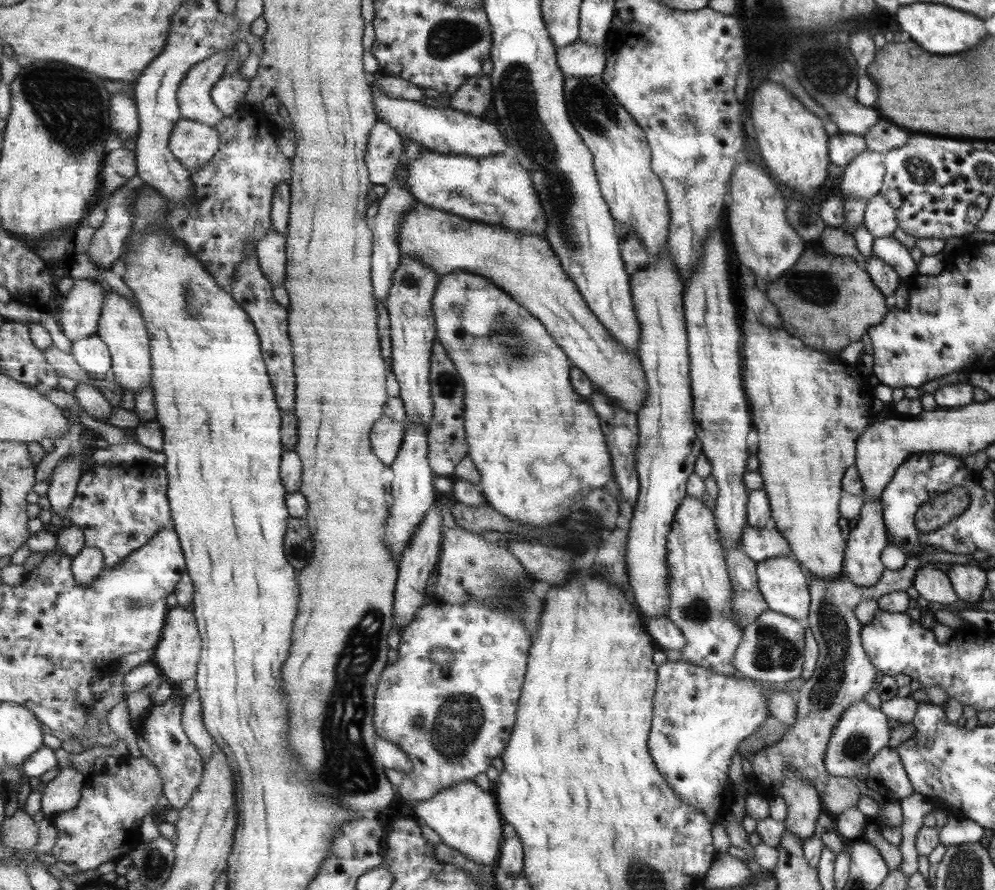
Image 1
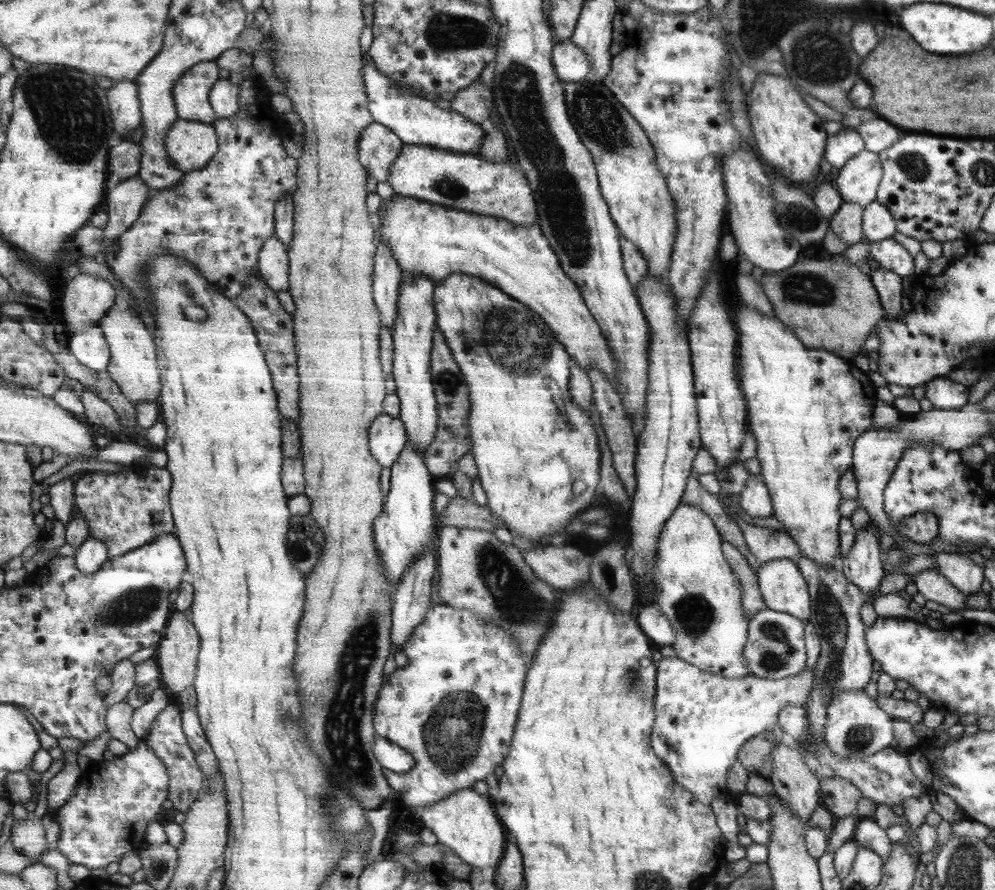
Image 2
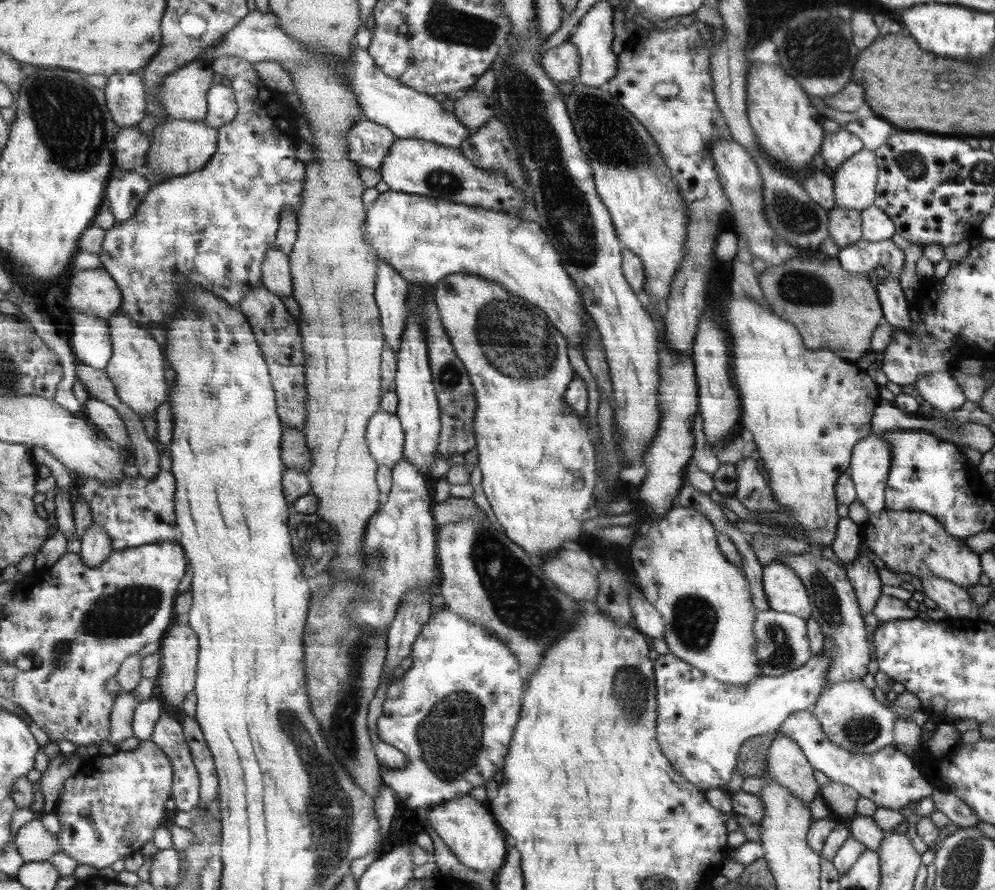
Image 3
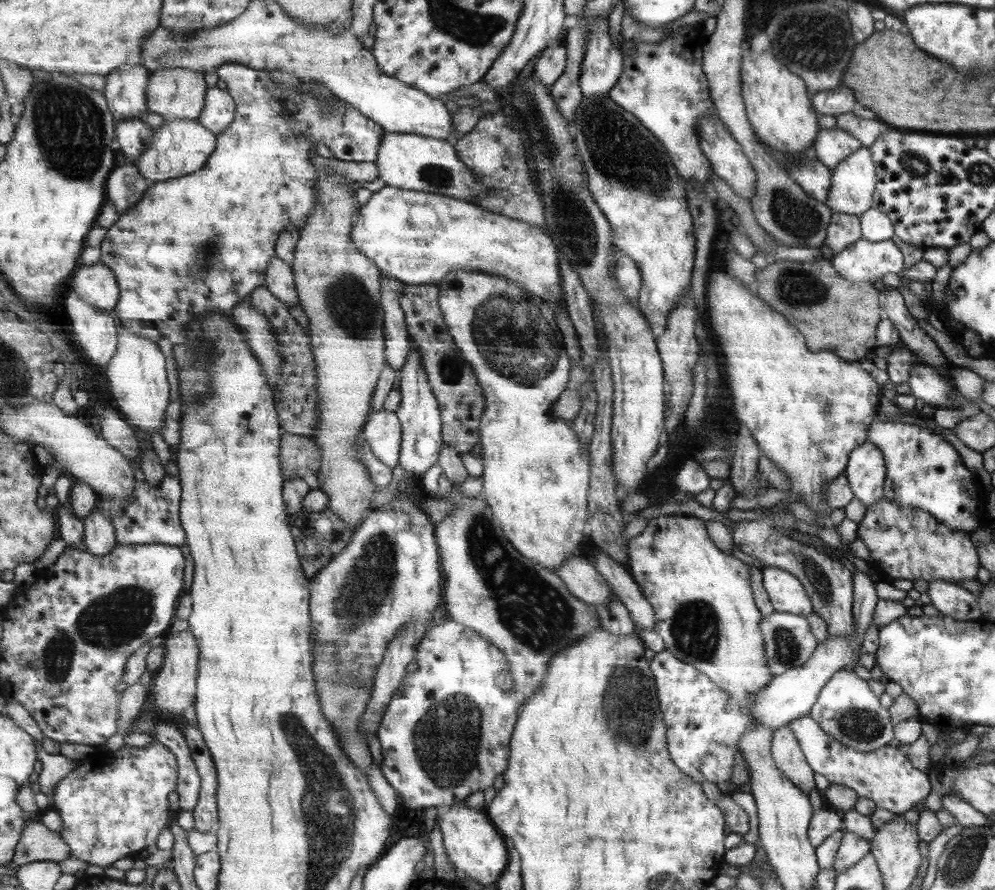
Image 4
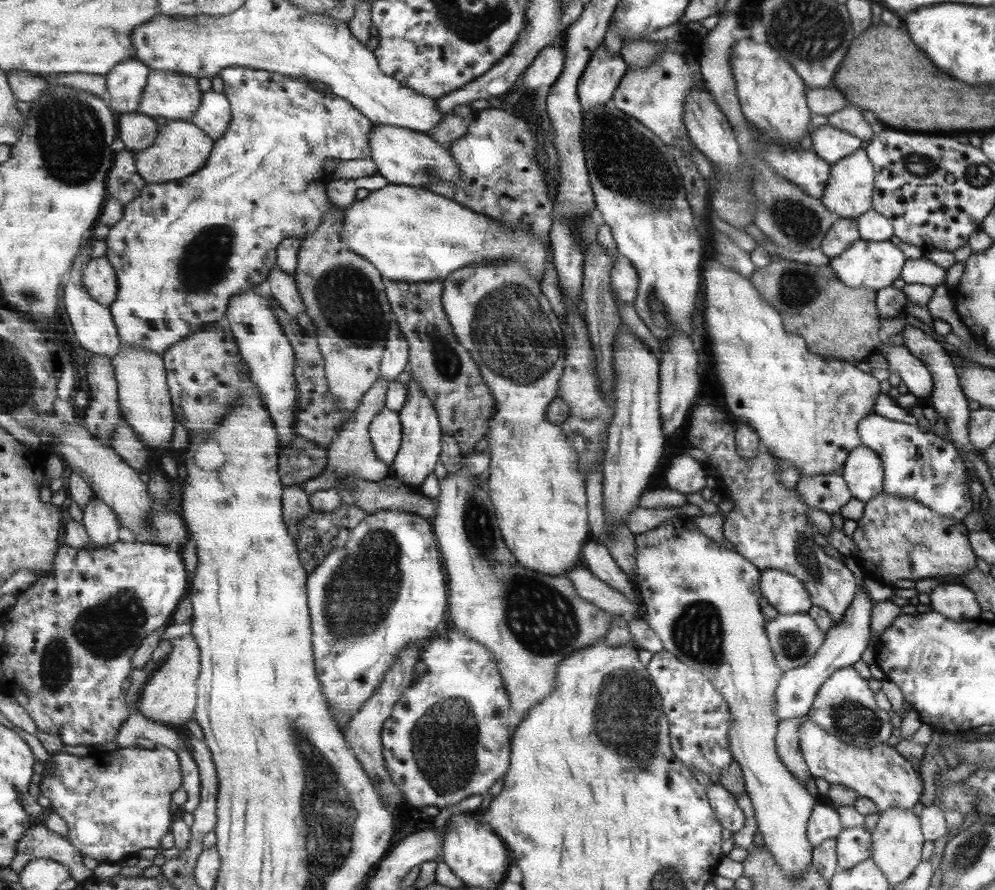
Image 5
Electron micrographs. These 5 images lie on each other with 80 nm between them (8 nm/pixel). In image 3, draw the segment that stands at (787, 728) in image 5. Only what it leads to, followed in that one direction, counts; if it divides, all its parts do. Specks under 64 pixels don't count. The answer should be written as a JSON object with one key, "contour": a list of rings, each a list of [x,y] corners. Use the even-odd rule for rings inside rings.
{"contour":[[[779,730],[766,748],[765,762],[770,775],[805,804],[818,795],[814,769],[796,742]]]}

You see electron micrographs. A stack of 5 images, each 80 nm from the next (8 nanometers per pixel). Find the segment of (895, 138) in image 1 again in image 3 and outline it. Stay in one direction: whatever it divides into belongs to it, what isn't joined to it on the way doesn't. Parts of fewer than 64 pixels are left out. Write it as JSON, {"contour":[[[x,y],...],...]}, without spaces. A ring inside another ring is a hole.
{"contour":[[[867,117],[865,119],[856,119],[846,124],[842,124],[840,128],[847,132],[853,133],[853,136],[859,137],[863,142],[864,149],[875,151],[883,142],[887,142],[886,138],[895,130],[892,125],[879,120],[879,118]]]}

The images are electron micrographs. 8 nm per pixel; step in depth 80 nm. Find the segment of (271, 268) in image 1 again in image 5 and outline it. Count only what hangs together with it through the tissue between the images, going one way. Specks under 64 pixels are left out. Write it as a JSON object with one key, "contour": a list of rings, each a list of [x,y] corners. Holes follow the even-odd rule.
{"contour":[[[278,264],[272,268],[266,282],[271,295],[282,305],[290,316],[299,316],[306,312],[306,306],[299,292],[296,278],[287,274]]]}

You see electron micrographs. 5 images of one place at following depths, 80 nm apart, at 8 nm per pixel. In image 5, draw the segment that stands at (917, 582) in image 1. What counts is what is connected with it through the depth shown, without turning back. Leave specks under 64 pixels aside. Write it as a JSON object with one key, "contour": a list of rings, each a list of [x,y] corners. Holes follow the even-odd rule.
{"contour":[[[939,584],[929,595],[930,610],[949,621],[974,621],[979,616],[975,594],[961,584]]]}

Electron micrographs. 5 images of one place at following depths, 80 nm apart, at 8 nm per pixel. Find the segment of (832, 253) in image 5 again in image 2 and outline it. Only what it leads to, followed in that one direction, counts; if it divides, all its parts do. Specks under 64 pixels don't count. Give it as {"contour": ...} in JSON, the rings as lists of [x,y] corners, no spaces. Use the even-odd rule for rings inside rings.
{"contour":[[[842,202],[839,210],[828,220],[829,229],[847,246],[860,242],[863,235],[863,207]]]}

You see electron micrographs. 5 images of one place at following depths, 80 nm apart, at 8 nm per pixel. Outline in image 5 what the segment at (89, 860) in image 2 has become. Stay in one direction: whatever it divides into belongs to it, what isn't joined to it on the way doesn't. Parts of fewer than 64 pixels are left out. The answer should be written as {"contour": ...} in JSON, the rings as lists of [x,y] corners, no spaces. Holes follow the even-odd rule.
{"contour":[[[162,744],[156,745],[153,749],[145,749],[137,746],[131,748],[119,748],[117,751],[109,751],[101,748],[91,752],[86,757],[74,756],[73,754],[61,751],[60,753],[52,753],[50,761],[52,762],[52,768],[54,769],[41,778],[40,787],[42,794],[51,800],[50,810],[60,814],[65,822],[67,822],[67,825],[69,825],[69,837],[67,837],[67,840],[69,840],[75,848],[79,848],[81,854],[83,854],[85,858],[93,859],[99,864],[119,863],[132,856],[150,854],[154,850],[159,849],[161,846],[161,840],[165,838],[165,834],[172,833],[172,825],[174,822],[173,812],[171,812],[171,806],[173,806],[171,798],[173,798],[173,792],[177,792],[184,783],[184,772],[182,771],[182,764],[177,751],[171,750]]]}

